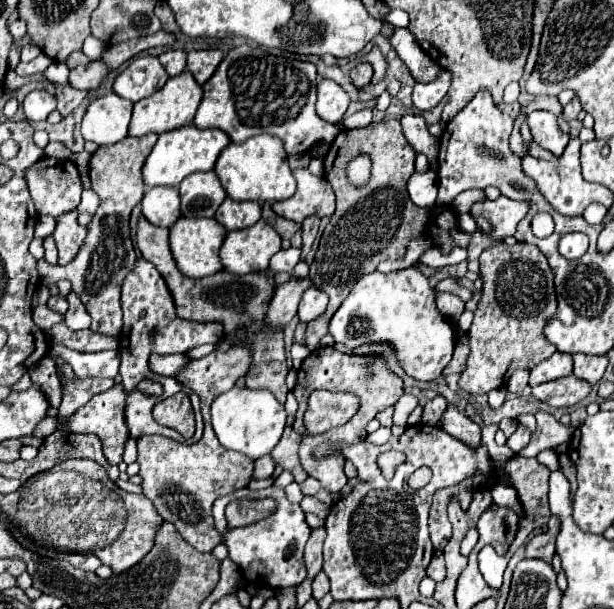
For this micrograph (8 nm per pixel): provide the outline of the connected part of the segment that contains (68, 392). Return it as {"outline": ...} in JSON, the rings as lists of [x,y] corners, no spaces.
{"outline":[[[57,371],[61,377],[61,387],[63,387],[63,401],[59,407],[59,417],[73,415],[81,405],[85,405],[93,395],[99,391],[107,391],[113,387],[113,379],[103,379],[103,377],[89,377],[89,379],[63,379],[61,371]]]}

